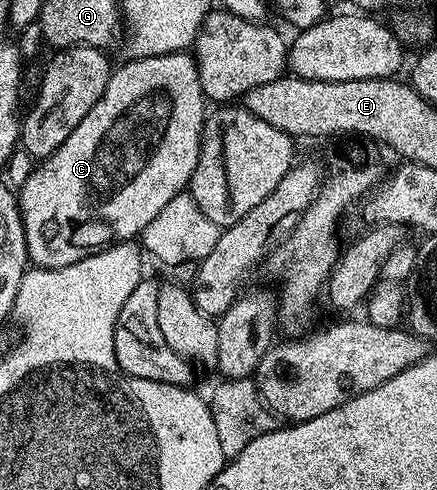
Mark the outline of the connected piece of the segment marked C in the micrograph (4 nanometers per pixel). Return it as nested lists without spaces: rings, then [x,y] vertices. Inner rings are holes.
[[[190,51],[170,52],[164,56],[150,56],[140,60],[128,59],[127,64],[123,64],[112,71],[109,82],[105,86],[105,94],[97,98],[97,106],[81,118],[77,125],[77,130],[61,142],[61,146],[52,156],[47,157],[38,166],[35,166],[28,180],[17,188],[17,199],[19,201],[19,213],[23,219],[23,229],[25,230],[25,246],[27,247],[28,261],[36,268],[64,268],[73,266],[73,262],[81,262],[81,258],[89,258],[93,254],[103,252],[106,248],[112,248],[114,244],[131,242],[136,239],[161,210],[165,210],[174,196],[178,192],[184,191],[190,185],[193,178],[193,170],[197,170],[197,160],[201,154],[201,134],[203,133],[203,121],[205,111],[205,97],[199,85],[199,68],[195,65],[195,57]]]

